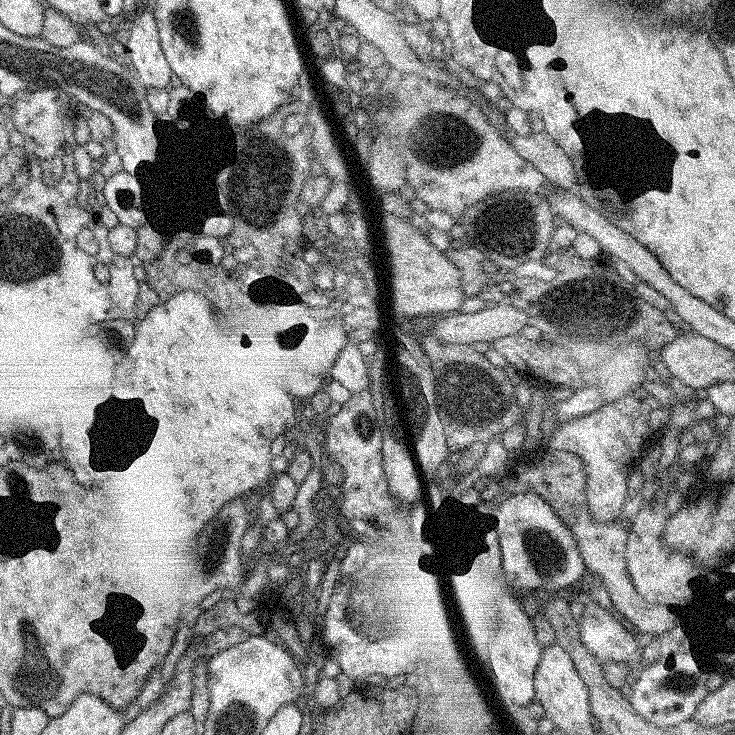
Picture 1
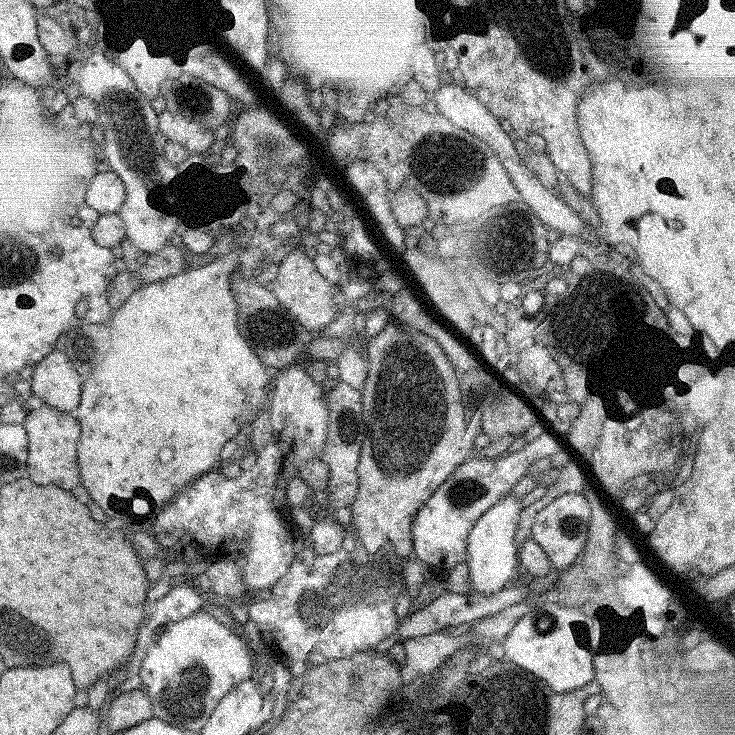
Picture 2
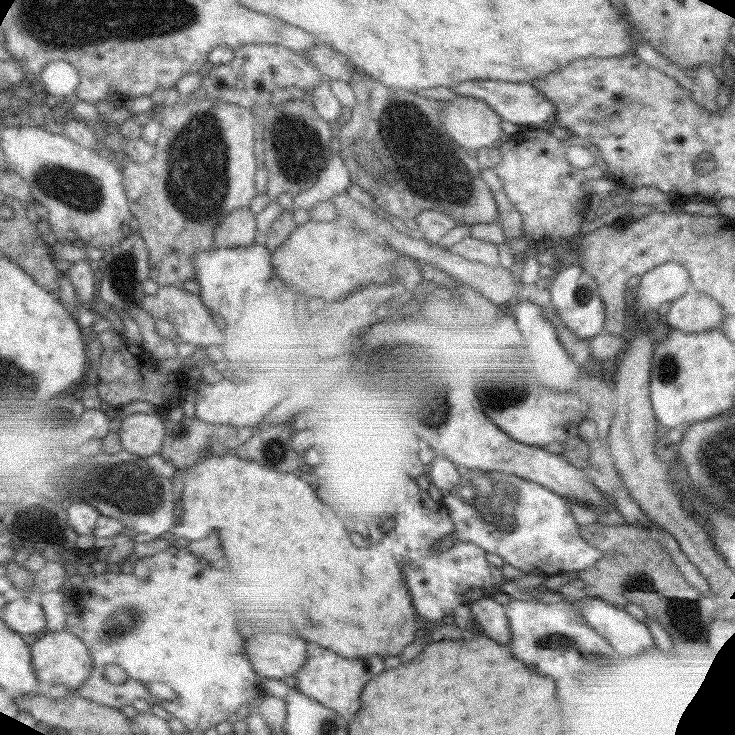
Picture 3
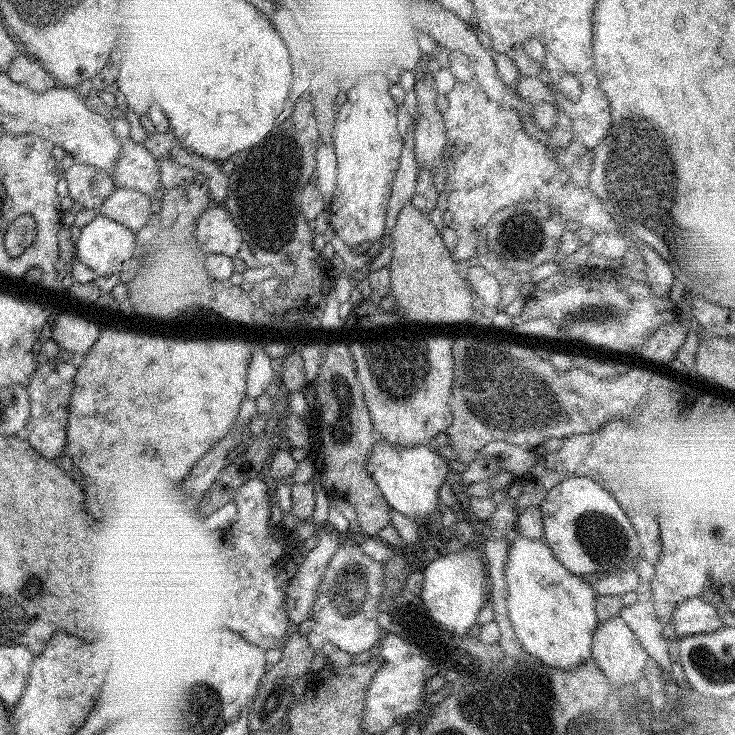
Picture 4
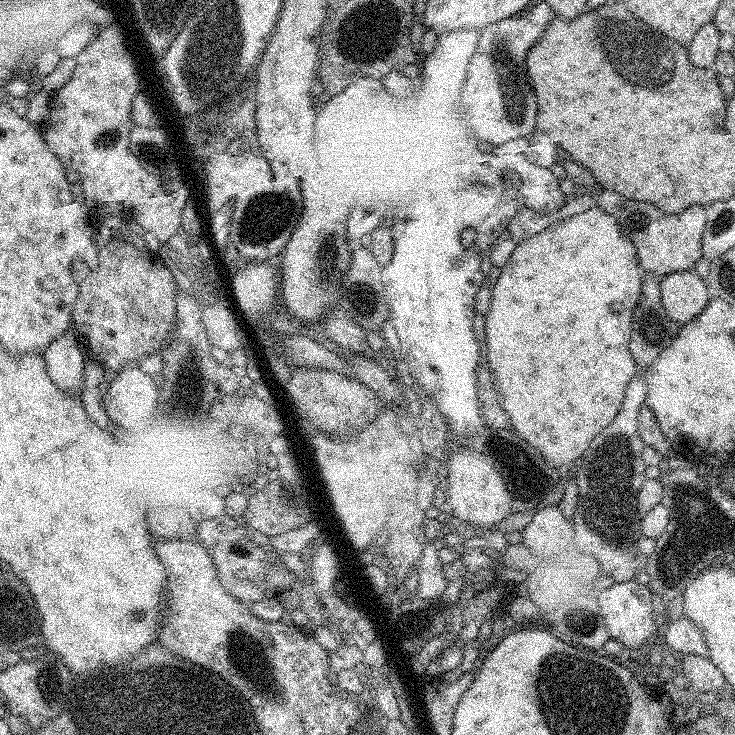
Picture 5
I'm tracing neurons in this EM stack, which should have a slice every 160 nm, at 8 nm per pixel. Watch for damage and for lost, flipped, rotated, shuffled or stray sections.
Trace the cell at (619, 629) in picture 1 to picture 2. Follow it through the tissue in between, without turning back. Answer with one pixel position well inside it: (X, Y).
(643, 590)

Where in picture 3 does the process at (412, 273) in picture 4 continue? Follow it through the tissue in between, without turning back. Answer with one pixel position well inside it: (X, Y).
(331, 262)

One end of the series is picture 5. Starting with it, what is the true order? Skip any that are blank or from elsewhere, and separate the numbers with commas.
5, 3, 2, 1, 4

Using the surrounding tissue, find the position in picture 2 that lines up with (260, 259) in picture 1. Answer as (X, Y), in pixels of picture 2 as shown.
(270, 237)

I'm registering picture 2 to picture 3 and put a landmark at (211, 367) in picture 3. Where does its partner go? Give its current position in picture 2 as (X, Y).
(325, 221)

